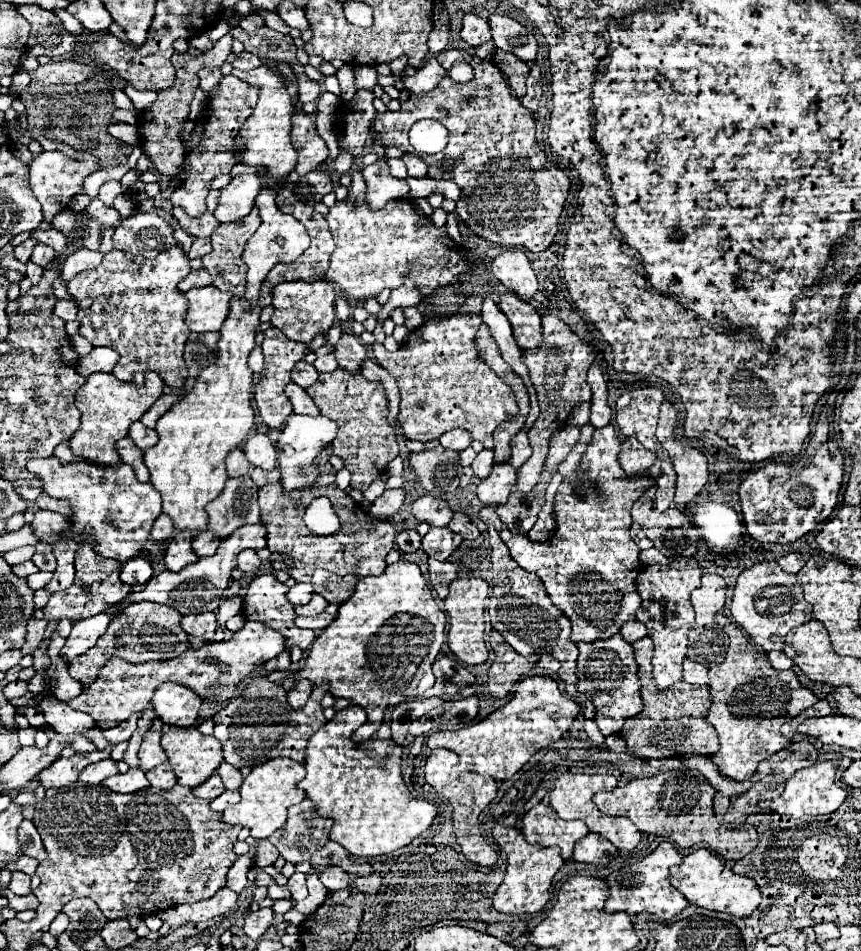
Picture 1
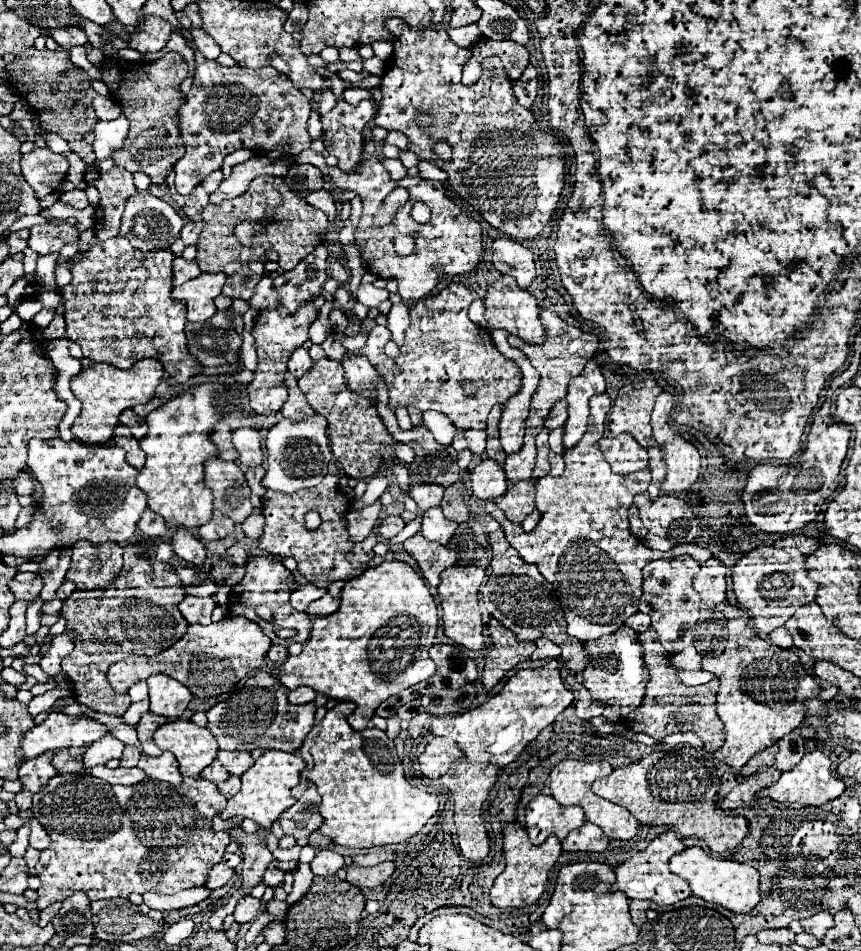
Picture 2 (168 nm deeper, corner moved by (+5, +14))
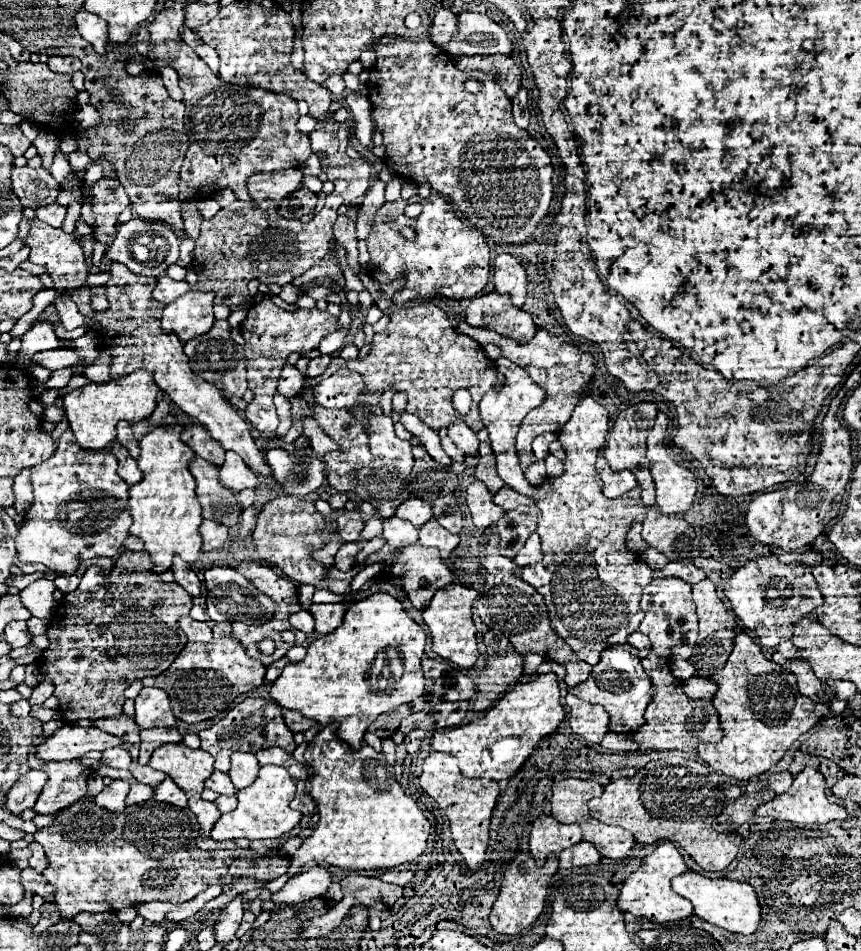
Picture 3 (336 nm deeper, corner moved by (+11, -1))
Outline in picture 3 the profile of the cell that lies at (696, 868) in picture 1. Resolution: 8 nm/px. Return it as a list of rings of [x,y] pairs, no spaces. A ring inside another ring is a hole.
[[[687,870],[671,880],[671,888],[693,904],[693,914],[697,914],[699,918],[703,918],[719,928],[725,928],[729,932],[753,934],[761,920],[757,894],[755,894],[753,886],[747,882],[737,882],[737,880],[729,880],[729,878],[705,878],[693,870]]]

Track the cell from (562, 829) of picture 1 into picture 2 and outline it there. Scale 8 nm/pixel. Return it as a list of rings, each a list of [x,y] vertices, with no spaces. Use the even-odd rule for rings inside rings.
[[[537,795],[527,805],[525,825],[531,841],[541,845],[549,835],[565,839],[573,829],[585,823],[585,813],[579,807],[563,807],[553,797]]]

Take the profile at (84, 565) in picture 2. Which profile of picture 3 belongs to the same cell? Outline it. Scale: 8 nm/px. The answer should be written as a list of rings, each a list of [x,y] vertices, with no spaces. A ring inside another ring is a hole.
[[[79,568],[79,570],[77,570],[75,574],[71,574],[71,576],[57,576],[57,578],[55,578],[55,586],[57,586],[63,594],[75,592],[77,586],[79,586],[81,574],[83,574],[83,568]]]

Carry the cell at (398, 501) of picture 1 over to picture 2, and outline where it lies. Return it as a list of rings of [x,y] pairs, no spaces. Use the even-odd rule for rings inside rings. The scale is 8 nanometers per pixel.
[[[373,503],[371,507],[367,509],[361,509],[361,511],[349,511],[345,515],[347,519],[347,531],[349,531],[349,537],[353,541],[363,541],[377,525],[377,519],[379,519],[379,513],[381,513],[381,503]]]

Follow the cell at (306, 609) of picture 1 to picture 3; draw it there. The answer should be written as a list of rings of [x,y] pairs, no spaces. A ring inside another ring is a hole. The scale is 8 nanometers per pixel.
[[[299,610],[299,612],[291,614],[289,622],[291,622],[293,628],[297,628],[297,630],[301,630],[305,634],[311,634],[313,626],[315,626],[315,620],[313,620],[313,616],[311,616],[309,610]]]

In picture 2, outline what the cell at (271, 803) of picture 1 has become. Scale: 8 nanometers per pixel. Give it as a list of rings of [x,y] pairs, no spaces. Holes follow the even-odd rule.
[[[265,751],[255,765],[241,775],[243,787],[241,791],[227,801],[225,811],[221,813],[221,819],[229,821],[233,817],[247,817],[253,819],[257,825],[269,829],[271,823],[287,811],[291,805],[295,805],[295,797],[291,795],[291,789],[299,783],[299,775],[305,769],[305,761],[295,753],[285,751]]]

